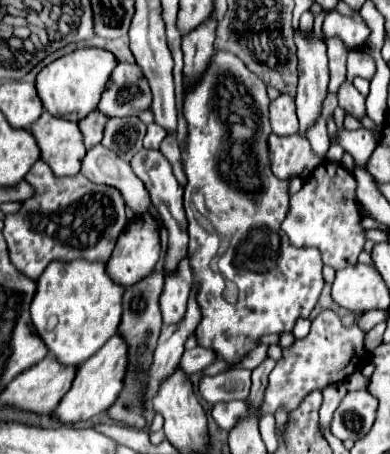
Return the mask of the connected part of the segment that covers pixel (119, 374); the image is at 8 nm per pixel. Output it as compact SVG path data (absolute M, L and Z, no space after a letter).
M116 333L110 337L110 341L104 343L104 347L100 347L100 351L96 351L86 363L78 367L78 375L72 383L72 389L64 395L64 399L56 407L58 419L64 423L88 421L90 417L112 407L124 389L126 369L128 369L128 345L120 337L120 333Z

